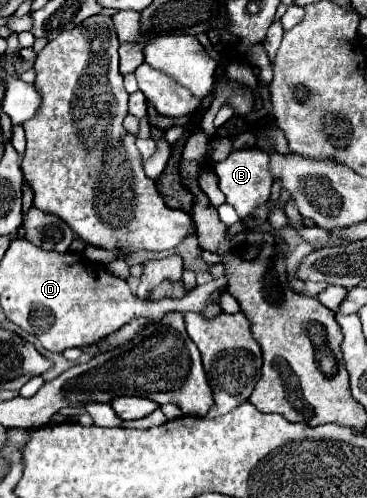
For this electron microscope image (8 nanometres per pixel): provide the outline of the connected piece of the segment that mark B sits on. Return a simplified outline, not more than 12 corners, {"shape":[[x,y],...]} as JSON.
{"shape":[[257,147],[213,165],[241,219],[269,201],[269,157]]}

